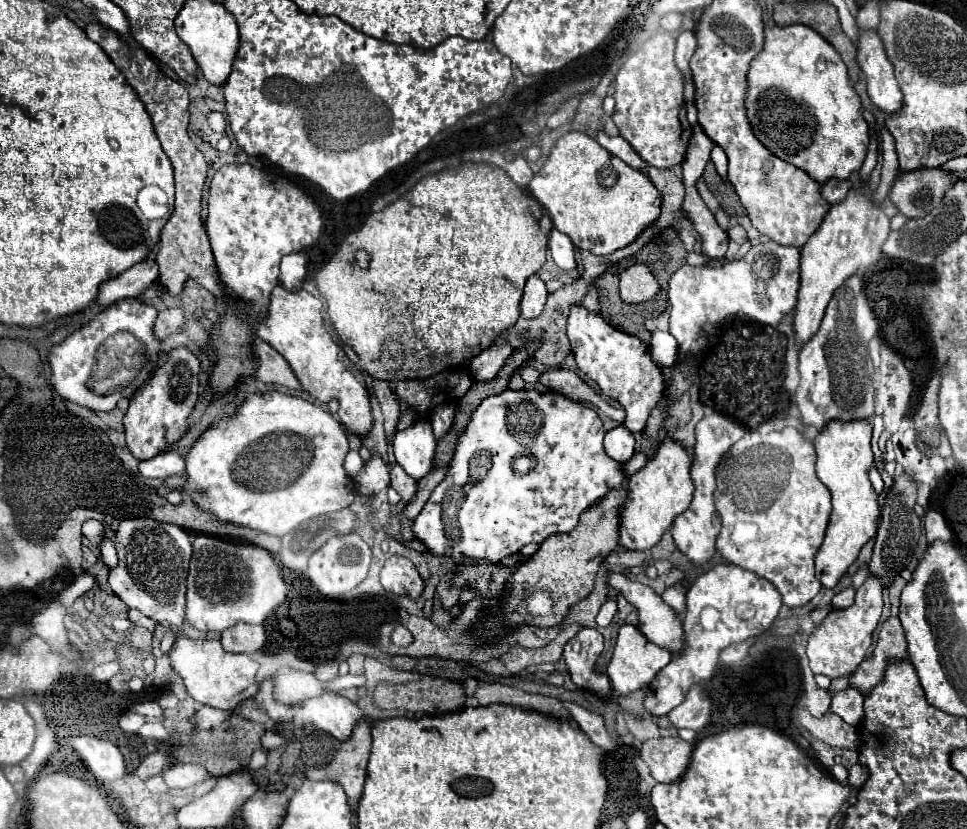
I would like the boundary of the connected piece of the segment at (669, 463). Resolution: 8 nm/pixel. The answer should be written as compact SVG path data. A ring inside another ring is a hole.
M665 439L657 453L643 469L627 479L627 499L619 509L619 545L627 551L643 551L653 547L671 527L673 519L683 513L693 499L693 483L689 477L691 455L673 439Z

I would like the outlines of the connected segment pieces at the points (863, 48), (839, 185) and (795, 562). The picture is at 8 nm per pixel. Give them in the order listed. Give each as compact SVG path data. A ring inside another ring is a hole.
M875 31L859 33L857 63L867 79L867 93L871 101L885 113L893 115L903 105L903 93L893 75L893 65L887 61L881 39Z
M829 179L829 181L821 183L821 195L825 197L825 201L829 201L833 205L833 203L839 203L839 201L845 199L847 191L851 189L851 185L853 183L849 179L845 179L845 181L841 181L841 179Z
M793 427L771 431L767 435L749 431L719 461L715 481L715 509L721 517L721 533L715 541L715 547L721 557L727 563L733 563L745 571L753 571L773 583L787 607L803 607L809 603L821 589L821 583L815 579L813 557L823 543L831 513L831 493L815 475L813 441L805 439L803 433Z

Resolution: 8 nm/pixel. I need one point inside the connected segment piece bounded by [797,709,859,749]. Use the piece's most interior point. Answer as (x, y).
(832, 730)

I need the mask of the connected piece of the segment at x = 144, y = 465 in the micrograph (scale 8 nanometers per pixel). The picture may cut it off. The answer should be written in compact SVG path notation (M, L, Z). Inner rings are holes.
M165 451L149 461L141 461L139 473L151 479L165 479L171 475L185 477L185 461L177 451Z

